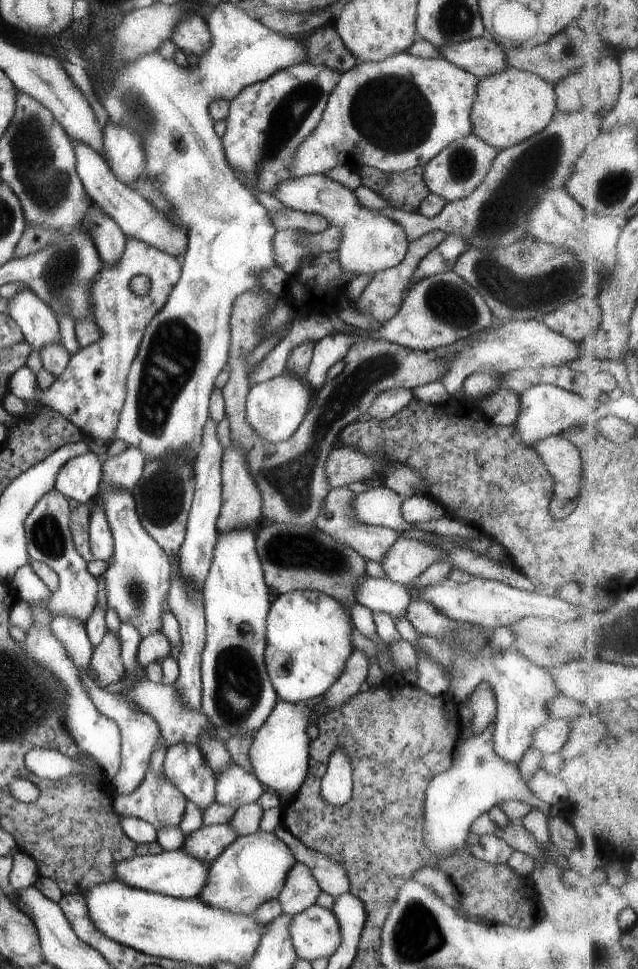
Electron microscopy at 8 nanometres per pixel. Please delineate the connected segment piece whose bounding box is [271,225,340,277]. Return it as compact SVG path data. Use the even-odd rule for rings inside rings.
M333 225L313 234L297 229L276 230L271 239L274 264L291 277L298 271L303 255L335 250L339 241L340 230Z

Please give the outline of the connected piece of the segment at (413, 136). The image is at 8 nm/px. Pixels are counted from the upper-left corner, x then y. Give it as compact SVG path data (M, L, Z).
M406 51L388 56L378 63L358 63L347 72L340 74L339 80L334 84L333 90L328 96L325 108L321 113L316 127L310 132L308 137L302 140L301 145L296 146L294 155L290 160L290 167L288 168L290 177L297 178L312 174L325 174L327 170L337 165L347 165L353 170L357 170L360 166L365 165L384 173L400 173L414 166L423 167L430 158L433 158L433 155L443 150L444 146L447 146L447 144L453 142L455 139L471 134L470 110L475 100L476 84L478 80L479 79L475 75L460 69L458 66L447 62L441 57L436 59L422 59L411 56Z

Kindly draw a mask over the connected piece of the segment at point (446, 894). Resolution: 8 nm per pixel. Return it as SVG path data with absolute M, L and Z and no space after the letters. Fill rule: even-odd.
M421 867L413 874L415 880L432 890L447 906L456 909L460 903L459 891L453 881L441 871L433 867Z

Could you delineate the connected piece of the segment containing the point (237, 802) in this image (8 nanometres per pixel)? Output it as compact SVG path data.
M231 762L215 779L213 800L218 805L229 805L236 811L241 805L255 803L264 786L251 772Z

